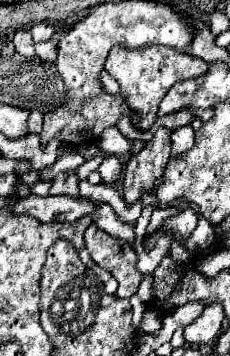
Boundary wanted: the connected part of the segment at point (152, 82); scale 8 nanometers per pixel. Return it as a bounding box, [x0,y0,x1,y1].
[105,46,207,130]

